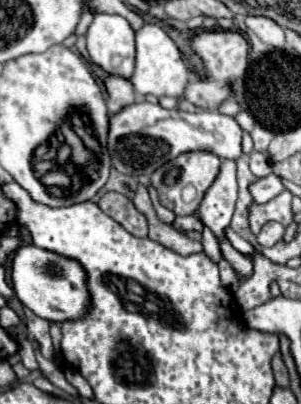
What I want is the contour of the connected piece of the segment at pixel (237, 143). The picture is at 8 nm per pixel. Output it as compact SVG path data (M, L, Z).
M147 101L125 107L109 121L109 153L113 167L125 175L149 177L163 163L189 151L209 151L219 159L239 159L243 131L237 121L217 111L187 113L179 109L163 109Z

